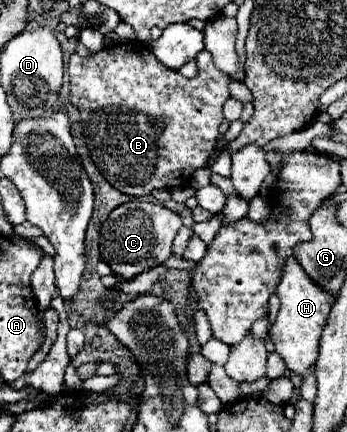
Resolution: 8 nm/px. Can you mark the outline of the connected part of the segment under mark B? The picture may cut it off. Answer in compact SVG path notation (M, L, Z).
M140 41L116 43L90 57L80 57L78 53L70 55L70 101L80 111L86 147L104 179L118 191L132 197L144 197L154 189L184 187L190 183L192 171L208 163L220 137L218 127L224 121L222 105L230 97L230 91L228 75L214 67L208 51L202 51L196 63L200 75L196 79L186 79L178 71L164 67L148 45Z

